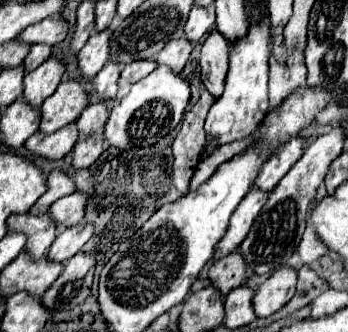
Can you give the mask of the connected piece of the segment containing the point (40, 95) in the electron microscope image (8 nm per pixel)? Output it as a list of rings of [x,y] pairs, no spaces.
[[[48,58],[36,70],[24,74],[24,102],[32,108],[38,108],[60,84],[64,74],[64,64],[58,58]]]

